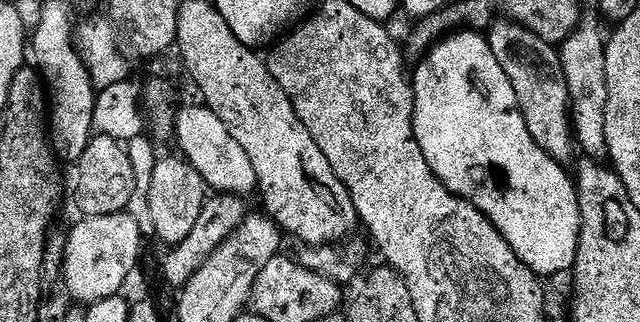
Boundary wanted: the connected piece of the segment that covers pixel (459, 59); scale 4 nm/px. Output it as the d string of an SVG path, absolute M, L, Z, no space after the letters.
M457 30L446 35L444 39L433 45L431 51L420 61L421 66L417 73L412 73L411 83L413 85L413 129L415 138L423 150L423 158L431 166L431 170L447 186L451 194L459 198L469 200L485 215L493 225L499 230L499 234L515 250L515 254L527 267L539 278L545 276L557 276L560 272L572 273L573 265L577 262L577 247L579 246L579 230L581 229L581 211L579 210L579 198L577 197L577 185L574 177L569 176L562 165L556 164L550 156L544 152L531 138L531 130L527 130L527 122L521 113L519 102L515 98L515 89L511 86L511 78L503 70L499 58L491 50L488 39L477 30Z

